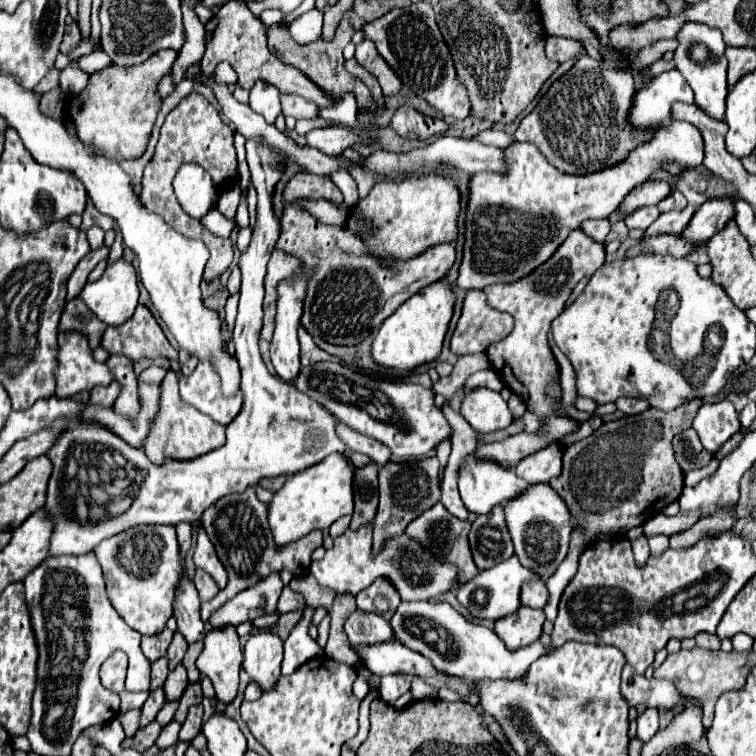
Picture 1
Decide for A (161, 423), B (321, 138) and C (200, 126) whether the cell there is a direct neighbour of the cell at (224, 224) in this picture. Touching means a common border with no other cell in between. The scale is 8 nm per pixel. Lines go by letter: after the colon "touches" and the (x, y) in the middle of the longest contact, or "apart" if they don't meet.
A: apart
B: apart
C: touches (209, 230)

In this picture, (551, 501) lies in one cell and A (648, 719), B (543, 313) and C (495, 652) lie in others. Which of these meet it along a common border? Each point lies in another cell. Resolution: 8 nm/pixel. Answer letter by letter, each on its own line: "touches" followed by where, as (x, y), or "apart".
A: apart
B: apart
C: apart

